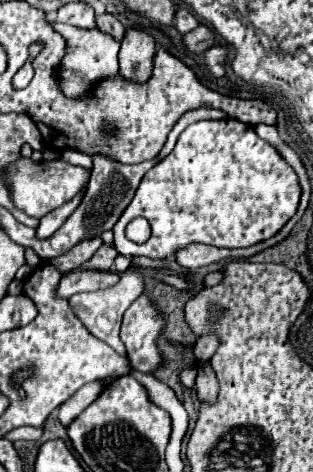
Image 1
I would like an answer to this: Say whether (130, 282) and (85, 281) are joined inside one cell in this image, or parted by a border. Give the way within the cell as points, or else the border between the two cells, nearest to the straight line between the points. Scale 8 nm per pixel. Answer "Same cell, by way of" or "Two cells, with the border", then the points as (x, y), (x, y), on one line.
Two cells, with the border (67, 299), (80, 292), (116, 287), (119, 278)

